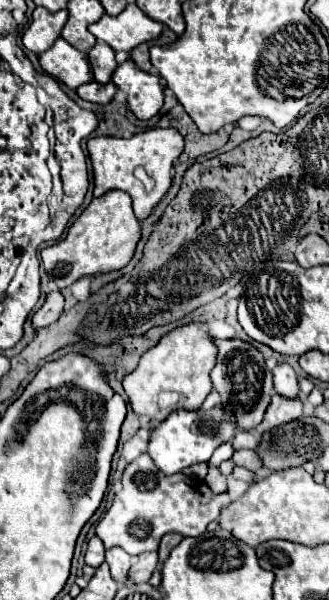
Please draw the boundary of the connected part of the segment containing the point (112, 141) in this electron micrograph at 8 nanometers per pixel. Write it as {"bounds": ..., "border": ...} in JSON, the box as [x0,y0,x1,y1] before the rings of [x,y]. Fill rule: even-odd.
{"bounds":[87,127,183,221],"border":[[[173,127],[169,129],[149,129],[143,133],[137,133],[129,139],[119,139],[119,137],[93,137],[87,141],[91,165],[93,165],[93,179],[95,179],[95,197],[105,195],[111,189],[121,189],[131,195],[133,199],[133,211],[139,221],[149,217],[151,209],[161,201],[161,197],[167,193],[171,187],[171,167],[173,161],[181,155],[183,151],[183,137],[179,131]],[[135,167],[145,167],[147,175],[155,179],[153,191],[145,191],[143,183],[133,175]]]}

